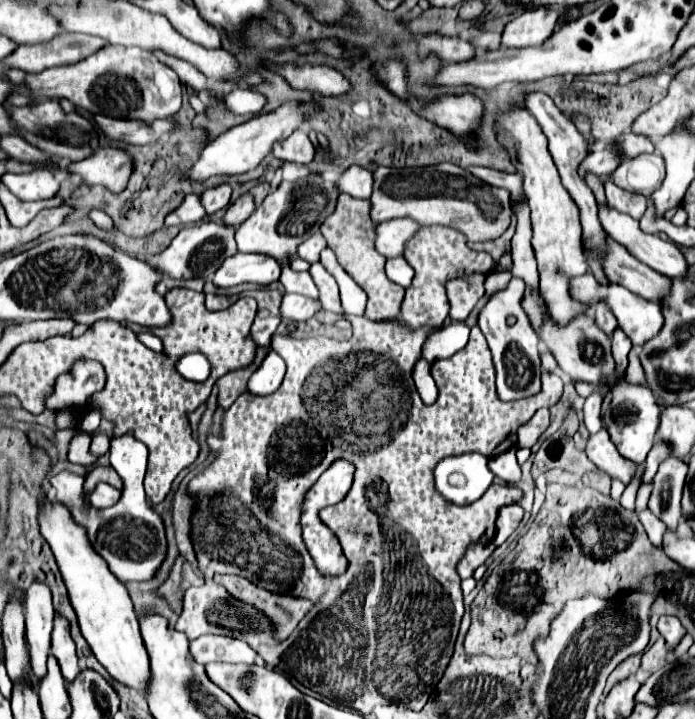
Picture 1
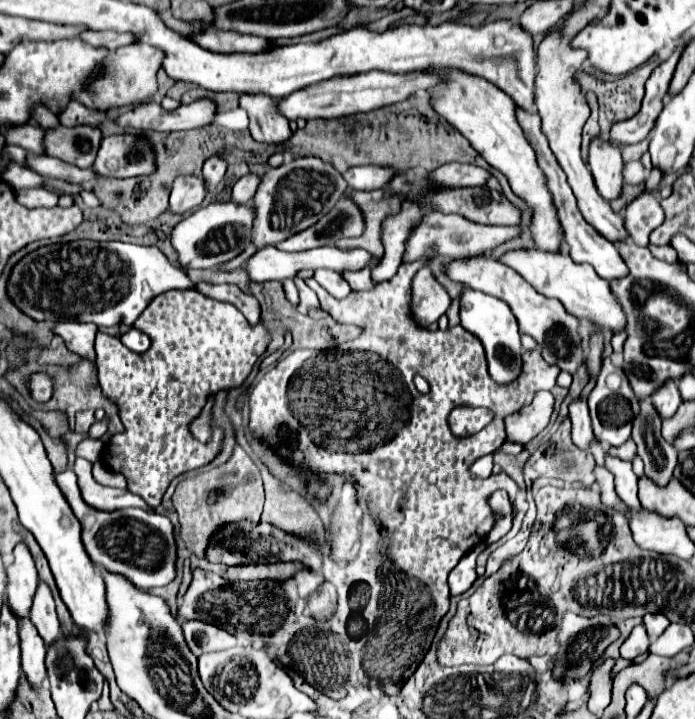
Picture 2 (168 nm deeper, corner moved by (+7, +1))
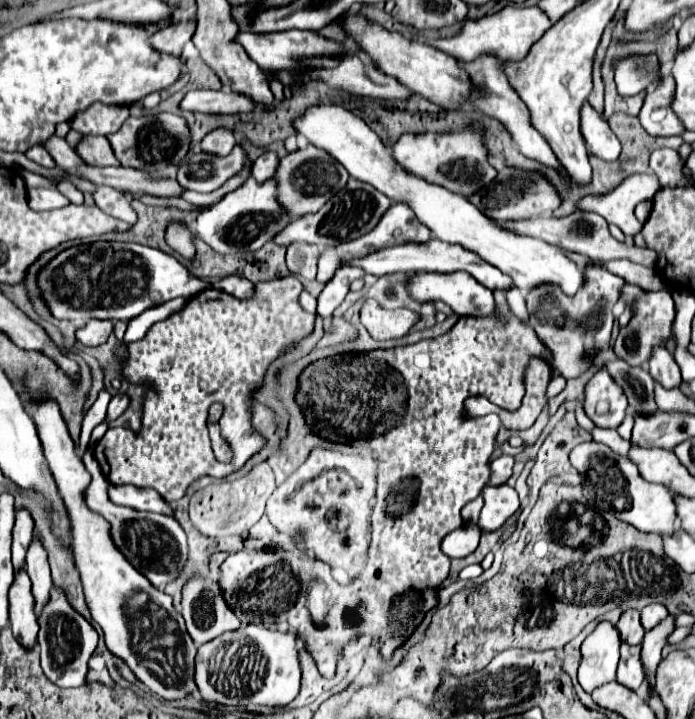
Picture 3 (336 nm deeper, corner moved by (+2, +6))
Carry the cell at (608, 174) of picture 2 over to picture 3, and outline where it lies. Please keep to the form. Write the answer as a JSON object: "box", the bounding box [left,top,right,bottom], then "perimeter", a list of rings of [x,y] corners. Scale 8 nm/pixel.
{"box":[581,102,621,162],"perimeter":[[[589,102],[581,106],[581,134],[595,156],[607,162],[617,160],[617,154],[621,152],[621,144],[613,134],[613,130],[609,128],[609,124],[603,120],[603,116],[597,114]]]}

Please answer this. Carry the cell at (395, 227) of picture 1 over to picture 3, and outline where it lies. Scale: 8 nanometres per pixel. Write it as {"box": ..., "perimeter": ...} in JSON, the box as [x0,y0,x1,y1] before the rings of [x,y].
{"box":[501,212,657,268],"perimeter":[[[573,212],[573,214],[563,216],[563,218],[535,218],[535,220],[519,220],[519,222],[501,222],[501,226],[509,228],[509,230],[515,230],[519,234],[539,238],[539,240],[543,240],[547,244],[553,244],[553,246],[559,246],[563,250],[579,252],[579,254],[595,258],[595,260],[627,258],[631,262],[637,262],[637,264],[643,264],[643,266],[649,266],[649,268],[655,268],[655,260],[657,260],[653,250],[645,250],[645,248],[637,248],[633,244],[617,242],[609,234],[605,218],[601,218],[595,212]]]}

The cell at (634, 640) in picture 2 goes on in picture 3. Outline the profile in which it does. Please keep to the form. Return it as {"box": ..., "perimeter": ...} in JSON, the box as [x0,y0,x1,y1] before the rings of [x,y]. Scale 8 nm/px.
{"box":[617,608,645,644],"perimeter":[[[623,608],[619,622],[617,622],[617,630],[621,634],[621,640],[625,640],[627,644],[641,644],[645,636],[645,628],[641,626],[639,610]]]}

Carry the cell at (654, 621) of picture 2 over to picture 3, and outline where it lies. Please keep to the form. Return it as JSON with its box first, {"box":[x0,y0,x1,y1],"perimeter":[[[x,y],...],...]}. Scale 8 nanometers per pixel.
{"box":[641,604,667,630],"perimeter":[[[649,604],[641,610],[641,624],[645,630],[653,628],[657,622],[661,622],[663,618],[667,618],[667,608],[663,604]]]}

